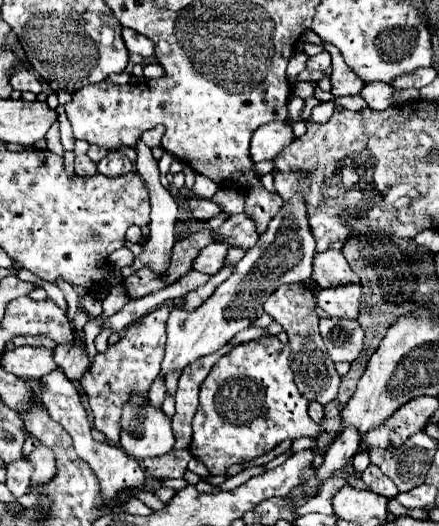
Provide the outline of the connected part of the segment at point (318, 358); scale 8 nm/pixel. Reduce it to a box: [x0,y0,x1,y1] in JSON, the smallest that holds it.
[263,285,341,407]

